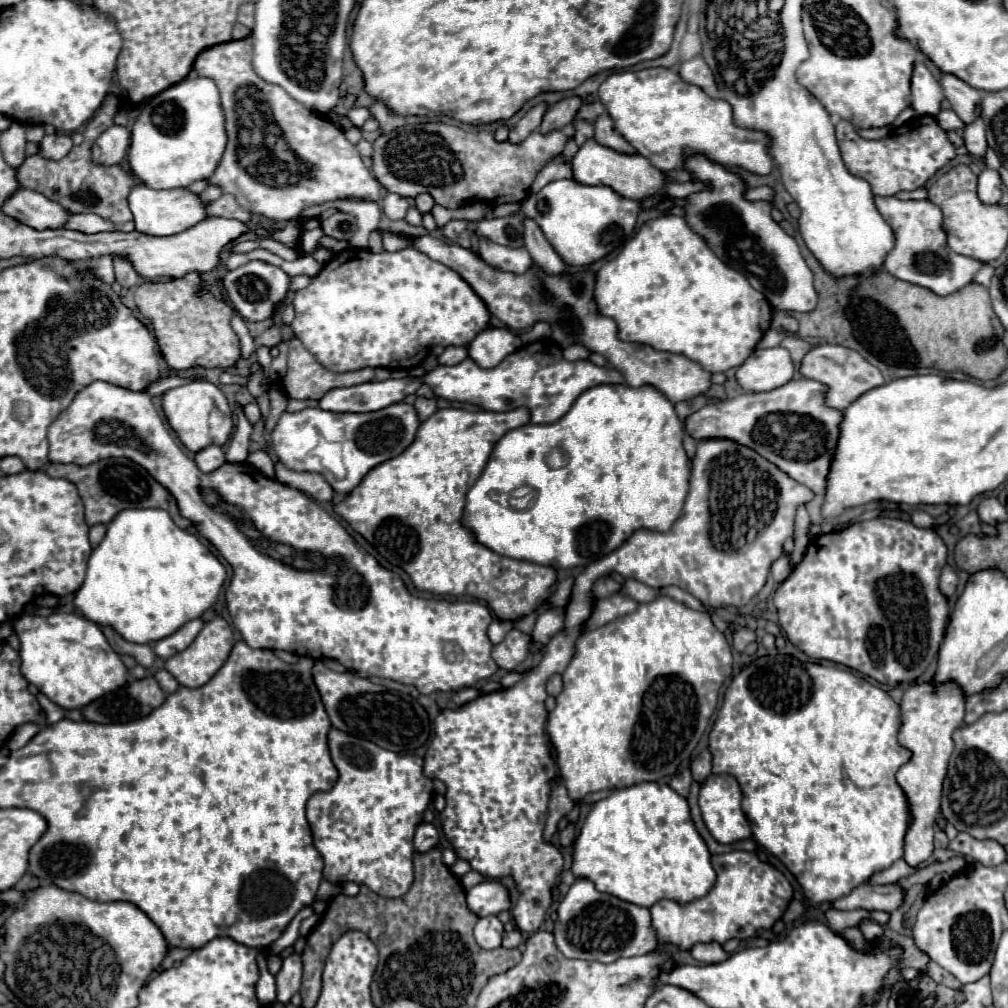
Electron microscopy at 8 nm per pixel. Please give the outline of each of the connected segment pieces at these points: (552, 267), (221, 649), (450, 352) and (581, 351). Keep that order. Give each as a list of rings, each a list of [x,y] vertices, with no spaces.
[[[525,219],[525,247],[531,253],[533,263],[539,269],[543,269],[545,273],[549,273],[549,275],[561,275],[561,273],[565,273],[563,259],[549,245],[549,241],[545,239],[545,235],[537,227],[537,223],[531,221],[531,219]]]
[[[215,617],[215,619],[211,619],[209,623],[205,623],[205,627],[201,629],[201,633],[195,637],[195,641],[193,641],[187,649],[175,653],[173,657],[169,657],[169,659],[165,661],[165,669],[167,669],[183,687],[201,687],[201,685],[205,685],[205,683],[219,671],[219,667],[225,663],[225,659],[229,657],[229,653],[231,653],[231,649],[233,649],[233,643],[235,643],[235,641],[233,641],[233,631],[231,631],[229,623],[227,623],[225,619],[221,619],[221,617]]]
[[[447,347],[441,355],[439,355],[439,363],[441,365],[457,365],[459,361],[463,361],[467,357],[467,347]]]
[[[569,345],[563,349],[563,357],[567,357],[567,361],[577,361],[577,359],[589,359],[591,351],[585,345]]]

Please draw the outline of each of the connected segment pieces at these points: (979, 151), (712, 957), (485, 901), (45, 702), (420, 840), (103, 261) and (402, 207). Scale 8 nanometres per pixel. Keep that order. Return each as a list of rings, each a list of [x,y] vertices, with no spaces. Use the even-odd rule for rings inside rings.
[[[979,115],[979,121],[975,121],[975,125],[971,125],[971,129],[965,129],[965,147],[967,147],[969,155],[973,155],[975,159],[983,159],[987,141],[985,141],[985,123],[983,123],[981,115]]]
[[[699,943],[691,949],[691,955],[699,963],[721,963],[729,957],[729,953],[719,943]]]
[[[483,881],[467,891],[467,909],[477,917],[497,915],[509,909],[507,889],[497,881]]]
[[[39,693],[37,695],[37,700],[41,705],[41,708],[47,714],[47,726],[52,725],[63,719],[65,717],[65,710],[53,703],[50,699],[48,699],[45,695]]]
[[[421,823],[417,825],[415,829],[415,849],[417,851],[427,851],[427,849],[433,849],[439,841],[439,835],[437,835],[437,829],[431,825],[431,823]]]
[[[105,255],[105,257],[97,257],[91,261],[77,261],[75,265],[79,265],[79,269],[87,269],[87,265],[91,265],[91,269],[95,269],[95,275],[103,281],[107,281],[109,285],[115,283],[115,273],[113,273],[113,257]]]
[[[387,193],[383,199],[383,213],[387,209],[389,219],[405,219],[411,203],[405,197],[399,197],[395,193]]]

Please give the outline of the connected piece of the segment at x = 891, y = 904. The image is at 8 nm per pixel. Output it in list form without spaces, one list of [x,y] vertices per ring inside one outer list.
[[[863,883],[855,887],[849,895],[835,899],[833,909],[853,911],[853,909],[877,909],[877,911],[893,911],[903,903],[901,887],[893,885],[869,885]]]

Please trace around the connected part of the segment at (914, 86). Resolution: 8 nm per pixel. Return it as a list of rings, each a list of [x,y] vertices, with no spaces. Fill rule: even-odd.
[[[925,63],[913,65],[913,77],[911,77],[911,97],[913,97],[913,109],[919,115],[931,115],[935,117],[941,109],[943,101],[943,89],[935,75],[929,71]]]

